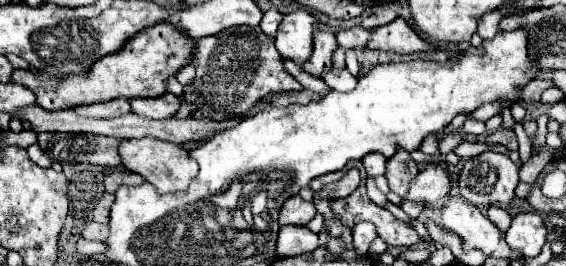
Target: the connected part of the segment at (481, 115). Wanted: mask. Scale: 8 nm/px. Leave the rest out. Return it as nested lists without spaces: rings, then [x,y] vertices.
[[[495,101],[495,103],[485,103],[481,105],[479,109],[475,109],[469,119],[477,119],[477,121],[487,121],[489,117],[493,117],[501,107],[509,107],[511,103],[509,101]]]

